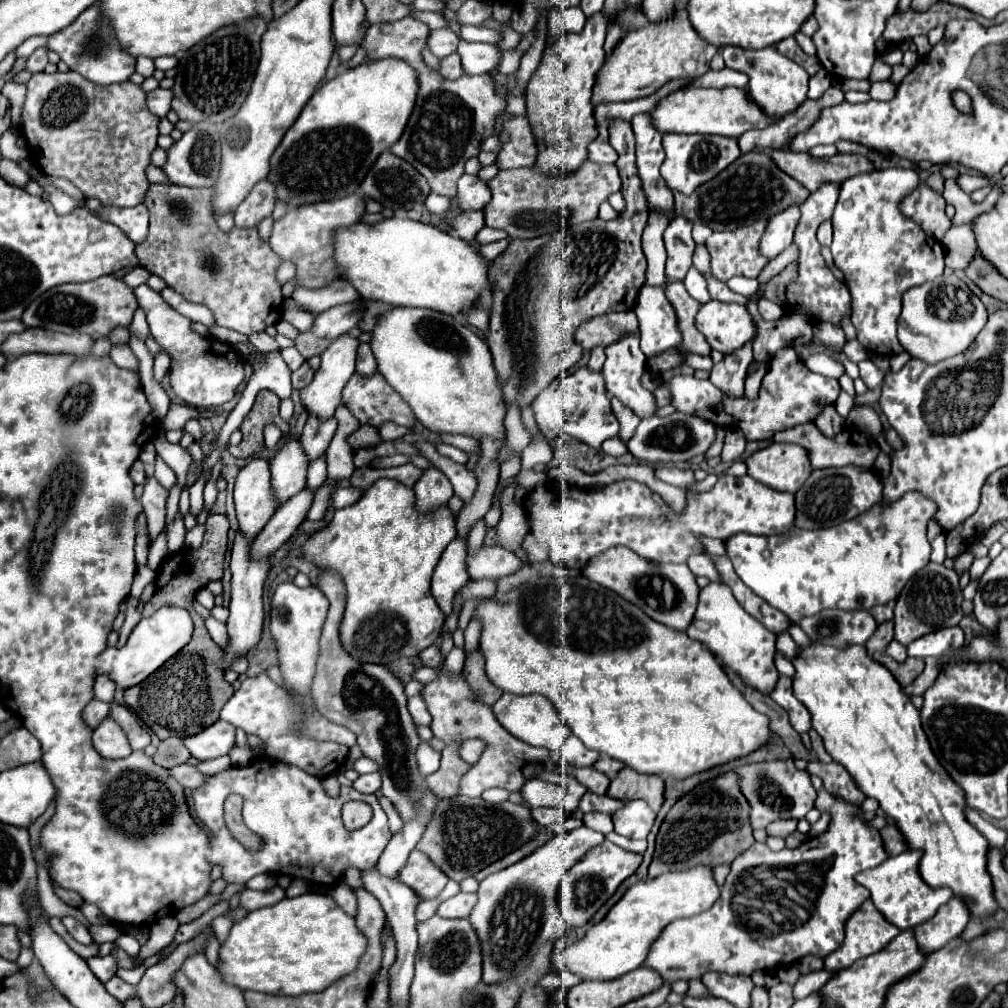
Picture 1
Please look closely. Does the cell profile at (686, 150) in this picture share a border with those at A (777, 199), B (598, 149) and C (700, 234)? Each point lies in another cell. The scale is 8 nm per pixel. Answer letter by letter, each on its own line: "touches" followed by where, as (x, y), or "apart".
A: touches (707, 181)
B: apart
C: apart

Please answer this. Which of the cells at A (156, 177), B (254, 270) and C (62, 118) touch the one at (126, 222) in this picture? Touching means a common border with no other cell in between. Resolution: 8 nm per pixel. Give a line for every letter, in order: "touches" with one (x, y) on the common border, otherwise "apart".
A: apart
B: touches (148, 223)
C: touches (121, 207)

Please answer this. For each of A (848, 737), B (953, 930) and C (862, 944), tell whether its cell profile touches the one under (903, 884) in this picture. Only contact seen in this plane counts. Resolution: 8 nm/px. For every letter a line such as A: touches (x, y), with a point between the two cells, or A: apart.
A: touches (921, 876)
B: touches (934, 915)
C: touches (883, 915)

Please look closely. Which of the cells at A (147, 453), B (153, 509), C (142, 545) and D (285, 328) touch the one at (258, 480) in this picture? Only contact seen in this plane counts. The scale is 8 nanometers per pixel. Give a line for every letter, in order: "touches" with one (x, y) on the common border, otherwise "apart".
A: apart
B: apart
C: apart
D: apart

